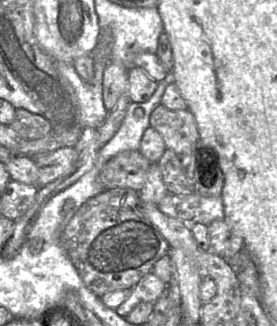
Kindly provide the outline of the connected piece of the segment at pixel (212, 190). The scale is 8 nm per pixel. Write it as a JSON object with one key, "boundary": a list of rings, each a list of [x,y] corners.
{"boundary":[[[198,144],[195,169],[195,186],[202,197],[222,195],[224,176],[216,152]]]}

